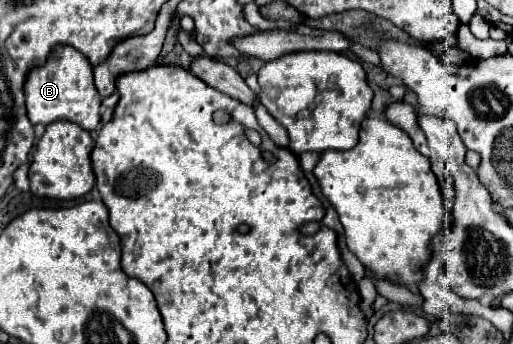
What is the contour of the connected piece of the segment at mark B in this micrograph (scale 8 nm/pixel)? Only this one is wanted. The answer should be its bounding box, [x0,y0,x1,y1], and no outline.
[24,45,100,131]

